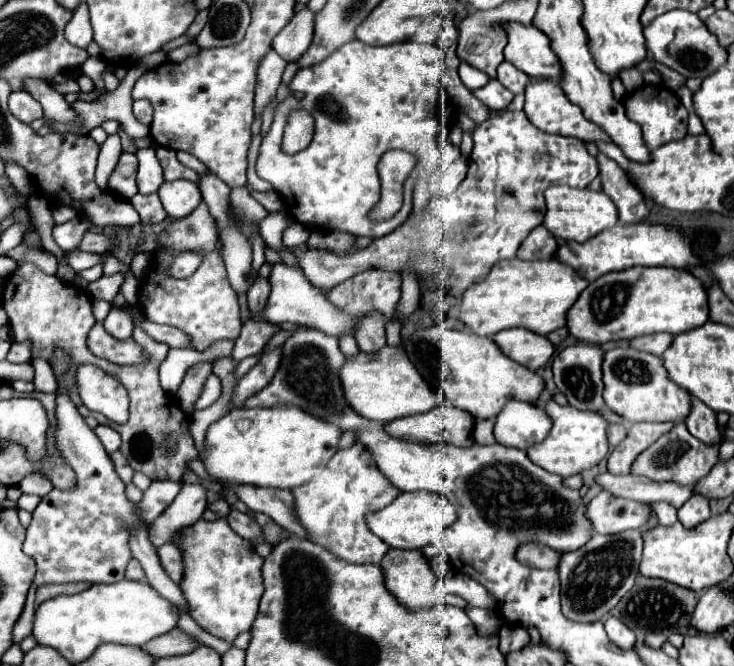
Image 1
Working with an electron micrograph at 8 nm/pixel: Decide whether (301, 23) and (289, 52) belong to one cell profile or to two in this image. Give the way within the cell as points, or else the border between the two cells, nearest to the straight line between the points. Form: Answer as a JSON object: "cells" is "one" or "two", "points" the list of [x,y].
{"cells":"one","points":[[300,40]]}

